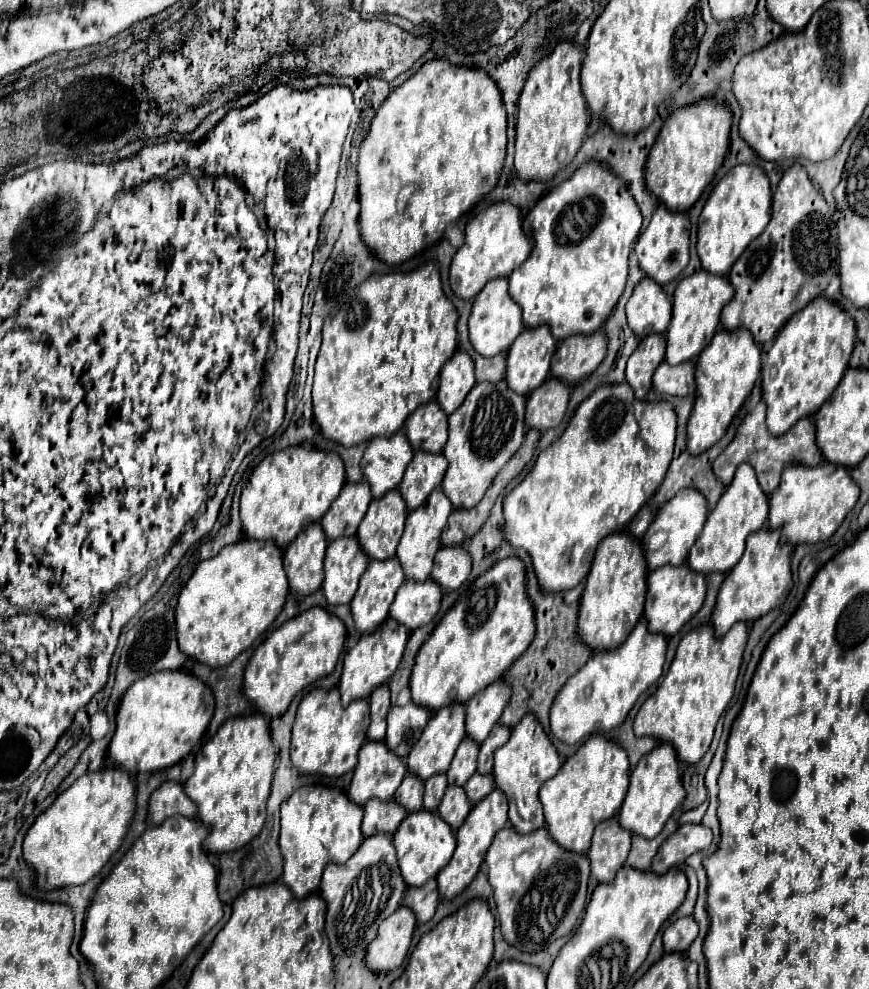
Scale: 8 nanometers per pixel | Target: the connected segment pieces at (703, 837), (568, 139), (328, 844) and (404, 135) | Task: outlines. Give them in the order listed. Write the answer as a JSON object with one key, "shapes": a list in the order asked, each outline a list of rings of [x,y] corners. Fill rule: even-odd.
{"shapes":[[[[683,824],[671,834],[659,848],[657,856],[653,858],[651,870],[655,874],[665,874],[673,866],[683,864],[691,854],[709,848],[713,834],[703,824]]],[[[559,42],[555,50],[547,58],[541,58],[529,72],[529,78],[523,86],[523,92],[517,104],[519,114],[517,114],[517,126],[515,126],[515,132],[517,132],[515,170],[519,178],[525,182],[531,182],[531,180],[543,182],[553,178],[557,170],[565,168],[575,158],[575,154],[583,144],[583,138],[587,134],[587,124],[589,124],[589,110],[587,110],[587,102],[583,98],[581,82],[579,82],[581,64],[583,64],[583,46],[579,46],[577,42]]],[[[321,784],[301,786],[281,804],[279,848],[283,854],[283,882],[297,898],[305,898],[305,894],[319,888],[325,864],[341,864],[357,852],[363,842],[361,818],[363,806],[355,804],[341,790]]],[[[429,60],[425,62],[417,74],[413,74],[407,82],[403,82],[399,88],[395,88],[389,98],[381,104],[377,110],[369,134],[365,136],[359,152],[359,226],[361,226],[361,238],[365,238],[367,246],[387,264],[399,264],[409,260],[415,252],[419,252],[423,246],[435,244],[441,240],[447,224],[455,222],[461,214],[465,214],[473,204],[477,204],[487,192],[491,192],[497,184],[497,178],[501,174],[503,162],[505,162],[505,146],[507,146],[507,114],[501,100],[501,92],[497,90],[495,82],[481,70],[481,68],[465,68],[465,66],[451,66],[445,60]]]]}

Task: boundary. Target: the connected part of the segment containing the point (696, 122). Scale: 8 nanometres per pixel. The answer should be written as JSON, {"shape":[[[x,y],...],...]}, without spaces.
{"shape":[[[703,98],[667,116],[645,166],[647,188],[673,212],[687,212],[713,180],[729,148],[733,112],[715,98]]]}

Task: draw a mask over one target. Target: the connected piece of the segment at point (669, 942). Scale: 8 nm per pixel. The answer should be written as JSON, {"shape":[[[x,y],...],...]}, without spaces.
{"shape":[[[685,916],[669,924],[663,932],[665,952],[685,952],[699,934],[699,924],[693,916]]]}

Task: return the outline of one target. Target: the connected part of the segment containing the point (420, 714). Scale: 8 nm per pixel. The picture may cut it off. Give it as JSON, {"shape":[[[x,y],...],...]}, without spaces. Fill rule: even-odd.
{"shape":[[[409,702],[407,706],[393,706],[387,716],[387,736],[385,744],[395,754],[401,754],[405,758],[413,744],[417,744],[419,736],[423,734],[423,728],[429,722],[431,712],[423,706],[417,706]]]}

